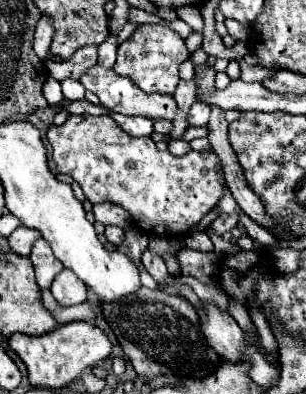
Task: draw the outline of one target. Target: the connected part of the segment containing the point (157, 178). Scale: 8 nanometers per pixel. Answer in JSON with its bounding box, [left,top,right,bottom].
[47,116,223,238]

